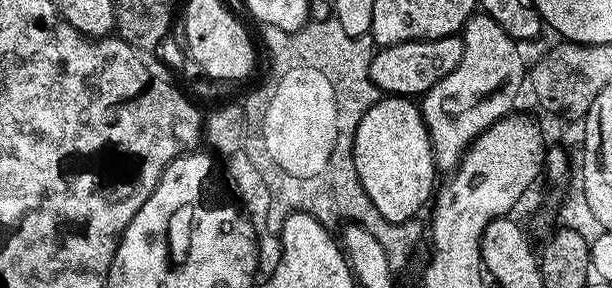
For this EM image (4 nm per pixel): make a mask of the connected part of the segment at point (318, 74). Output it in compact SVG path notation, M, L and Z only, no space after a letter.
M328 20L327 22L310 22L298 32L284 32L278 28L265 28L265 44L269 47L269 74L267 79L259 88L250 91L255 104L263 104L269 106L269 116L265 116L265 144L269 144L269 152L273 152L273 156L277 156L277 160L281 160L281 164L277 164L277 168L269 168L270 174L288 174L289 180L285 180L279 186L281 192L281 200L286 200L289 204L295 205L295 212L306 212L315 217L320 224L326 226L340 225L342 222L358 224L363 226L371 234L375 234L375 242L379 242L379 246L383 246L383 250L387 254L389 267L394 272L401 272L408 260L412 258L413 251L417 248L421 236L423 240L423 228L417 225L416 219L407 222L387 222L387 218L383 218L383 214L379 214L379 210L375 210L375 202L371 202L371 198L367 198L367 190L363 190L363 182L359 178L359 174L355 170L355 162L353 161L353 139L355 138L355 130L359 126L359 122L363 118L363 114L367 114L367 110L371 106L375 106L379 99L379 93L375 82L371 82L369 77L369 67L371 66L371 58L375 51L375 45L372 35L352 36L343 31L343 26L339 26L337 20Z

